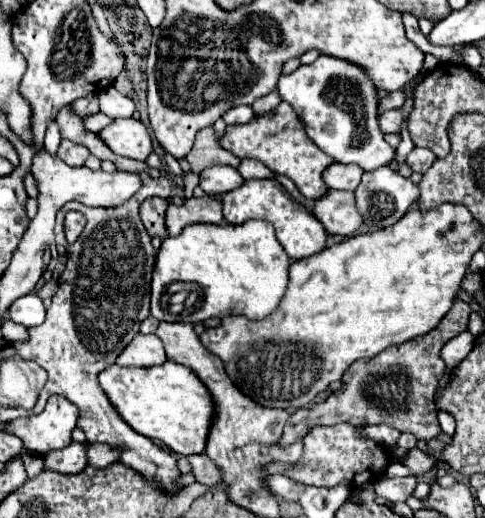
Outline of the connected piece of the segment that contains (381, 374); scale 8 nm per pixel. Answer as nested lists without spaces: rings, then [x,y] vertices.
[[[461,299],[453,303],[453,309],[445,315],[445,321],[433,333],[425,337],[417,337],[413,341],[405,341],[399,347],[389,347],[381,351],[377,357],[355,361],[343,375],[343,387],[327,397],[327,401],[313,405],[313,409],[299,409],[293,413],[285,425],[285,443],[303,439],[315,425],[337,425],[337,423],[353,423],[353,425],[391,425],[403,433],[413,433],[417,439],[433,439],[441,433],[435,409],[435,389],[445,371],[445,363],[441,361],[441,347],[467,331],[469,323],[469,305]]]

